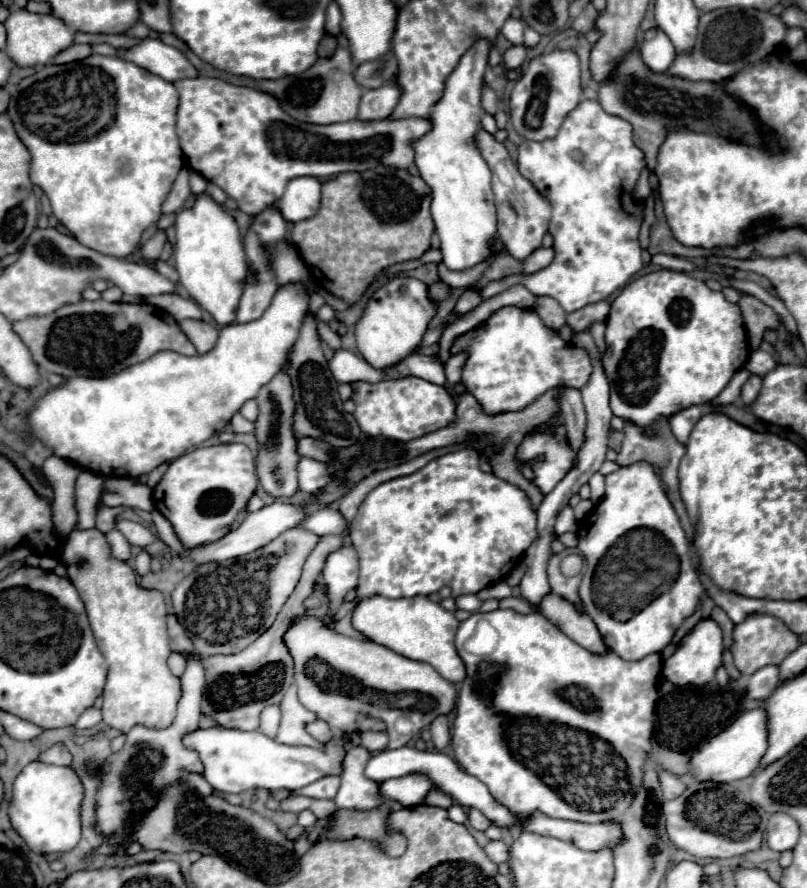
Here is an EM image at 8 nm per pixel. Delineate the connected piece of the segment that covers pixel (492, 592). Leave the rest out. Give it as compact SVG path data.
M496 582L496 584L492 584L492 586L488 586L488 588L484 588L478 596L482 598L482 600L488 600L488 598L506 598L506 596L510 596L512 594L512 590L508 592L508 588L506 588L506 584L504 582Z

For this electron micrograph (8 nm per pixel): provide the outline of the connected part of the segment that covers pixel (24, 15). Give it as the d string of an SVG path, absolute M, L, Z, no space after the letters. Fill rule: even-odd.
M12 10L4 26L8 30L6 52L20 68L50 62L58 52L66 50L74 40L74 32L70 32L70 28L52 14L32 14L28 10Z

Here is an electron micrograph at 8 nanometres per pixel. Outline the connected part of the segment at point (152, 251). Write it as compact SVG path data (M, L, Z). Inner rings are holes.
M156 230L156 232L152 234L152 238L142 246L142 250L140 250L142 258L156 260L156 258L160 256L160 252L162 252L164 242L166 242L166 232L164 232L164 230Z

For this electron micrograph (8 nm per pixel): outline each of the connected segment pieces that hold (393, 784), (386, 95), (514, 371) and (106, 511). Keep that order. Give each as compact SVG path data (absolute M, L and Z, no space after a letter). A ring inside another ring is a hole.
M408 774L408 776L402 776L402 778L382 782L380 794L384 798L398 800L404 806L416 806L416 804L422 802L422 798L426 798L430 788L432 788L432 782L428 780L428 776Z
M396 76L396 80L392 80L392 84L384 84L384 88L364 90L358 118L360 120L388 118L392 110L396 108L398 100L400 100L400 86L398 86L398 76Z
M514 306L500 308L486 320L482 330L458 338L452 354L458 350L470 352L462 370L462 382L488 414L520 410L542 392L562 384L582 388L592 374L592 362L586 350L566 346L560 334L546 328L534 310L520 310Z
M100 502L100 508L98 508L98 516L96 516L96 528L100 532L110 532L114 528L114 518L112 518L112 508L102 504Z

